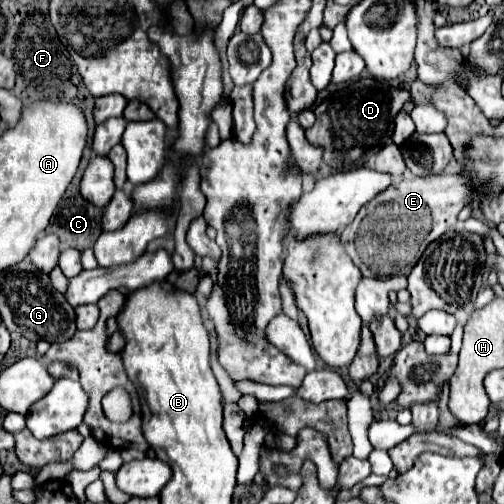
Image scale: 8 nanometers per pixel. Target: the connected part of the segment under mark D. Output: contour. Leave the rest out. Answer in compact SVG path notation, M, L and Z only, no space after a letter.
M375 82L373 86L337 86L331 96L327 96L313 112L317 122L305 130L307 140L313 146L323 148L323 162L333 170L351 170L365 166L365 154L377 152L391 140L395 126L395 116L411 94L403 88L393 88L387 82Z

